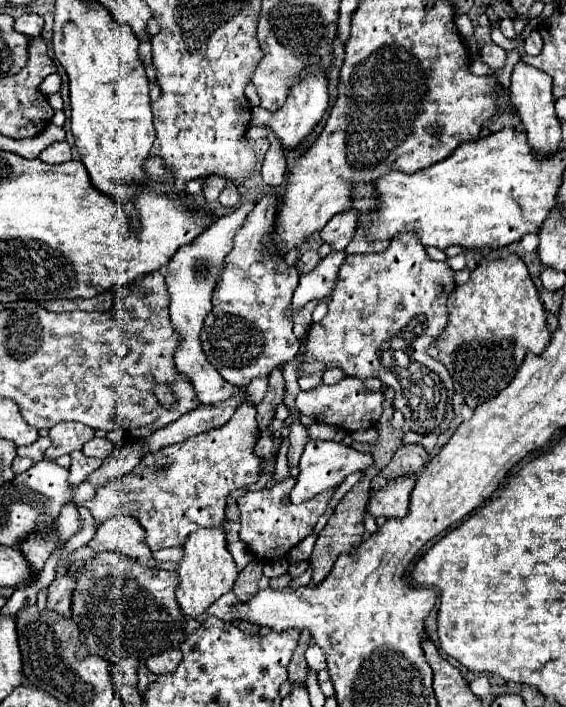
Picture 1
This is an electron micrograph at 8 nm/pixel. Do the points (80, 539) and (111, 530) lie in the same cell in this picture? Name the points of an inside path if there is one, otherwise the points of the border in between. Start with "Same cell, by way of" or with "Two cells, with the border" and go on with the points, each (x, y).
Two cells, with the border (88, 546), (88, 543), (90, 543), (90, 541), (94, 538), (94, 535), (96, 535), (98, 525)

